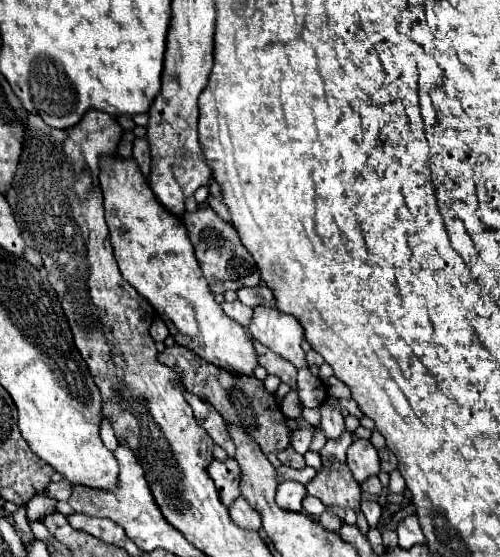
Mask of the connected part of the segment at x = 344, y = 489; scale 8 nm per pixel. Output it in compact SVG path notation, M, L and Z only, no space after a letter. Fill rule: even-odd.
M332 459L330 463L322 463L322 471L311 482L305 485L309 495L319 498L327 507L328 512L335 505L341 508L359 510L361 488L351 476L351 470L346 463Z

